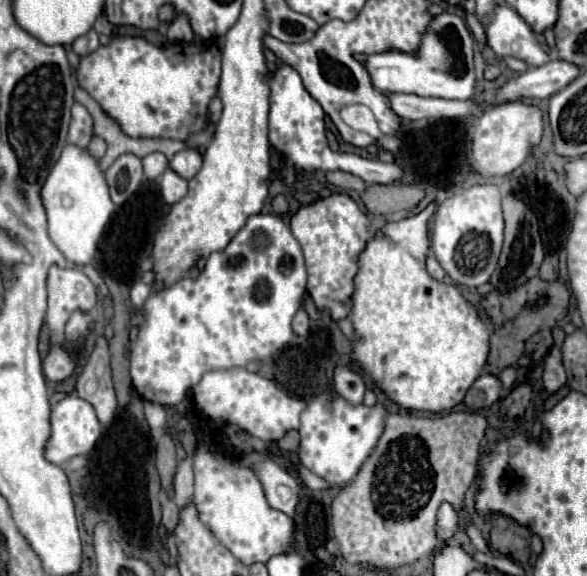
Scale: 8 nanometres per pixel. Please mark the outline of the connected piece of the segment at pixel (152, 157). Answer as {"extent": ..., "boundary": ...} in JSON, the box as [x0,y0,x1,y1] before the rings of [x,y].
{"extent":[143,153,169,181],"boundary":[[[149,153],[143,157],[143,167],[145,167],[145,179],[155,181],[169,167],[169,159],[163,153]]]}

